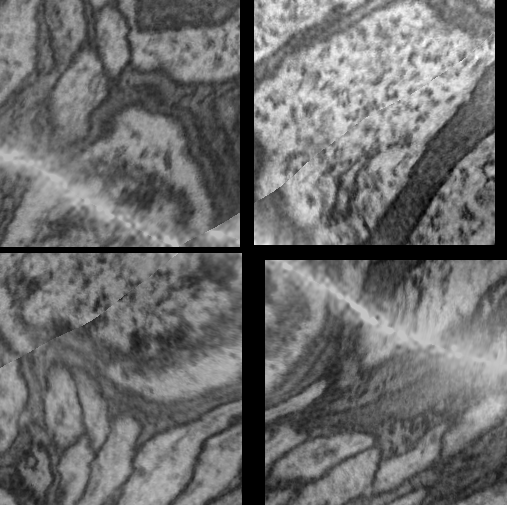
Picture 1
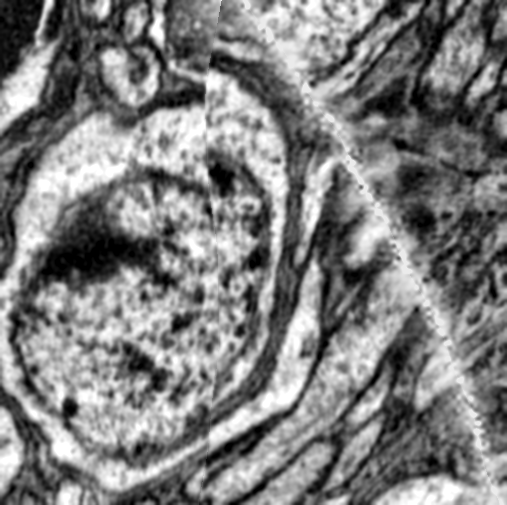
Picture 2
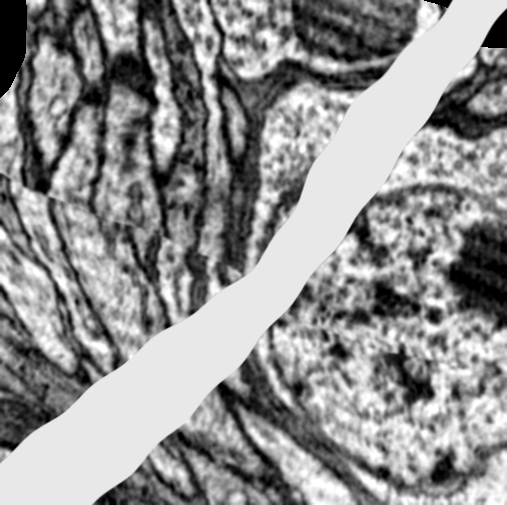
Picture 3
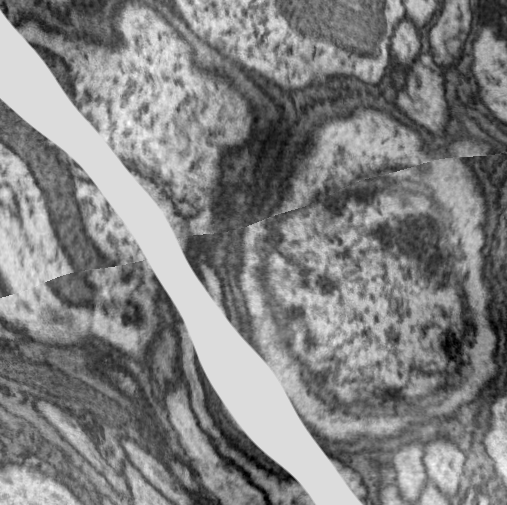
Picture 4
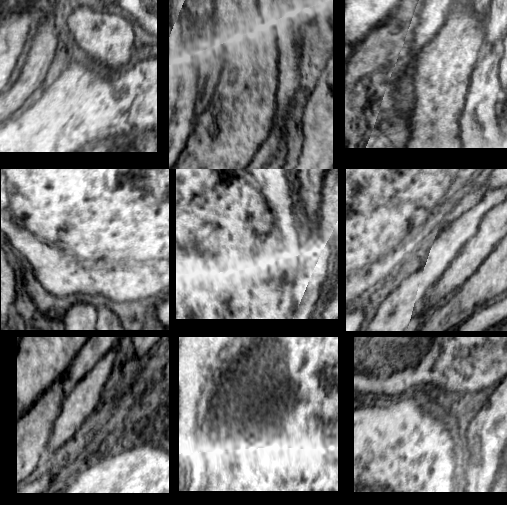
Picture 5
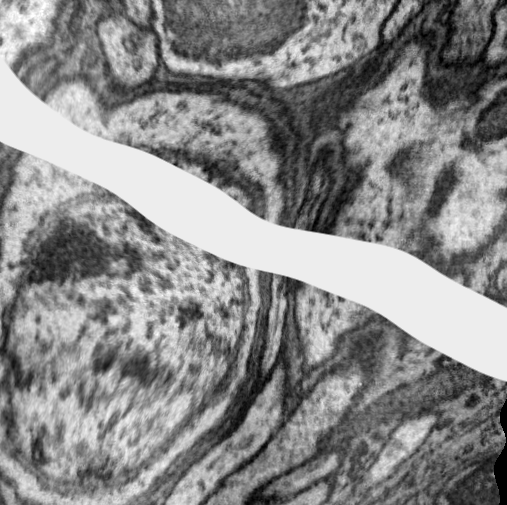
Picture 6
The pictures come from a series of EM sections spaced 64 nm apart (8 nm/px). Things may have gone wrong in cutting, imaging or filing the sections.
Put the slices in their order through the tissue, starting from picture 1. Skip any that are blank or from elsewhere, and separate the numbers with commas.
1, 4, 6, 2, 5, 3

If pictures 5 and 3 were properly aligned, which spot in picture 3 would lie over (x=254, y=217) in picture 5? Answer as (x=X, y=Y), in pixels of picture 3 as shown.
(x=331, y=266)

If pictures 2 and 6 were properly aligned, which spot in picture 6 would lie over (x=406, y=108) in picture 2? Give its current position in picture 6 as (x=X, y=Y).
(x=416, y=104)

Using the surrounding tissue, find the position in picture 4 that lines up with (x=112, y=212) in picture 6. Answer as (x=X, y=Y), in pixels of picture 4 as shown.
(x=379, y=188)

